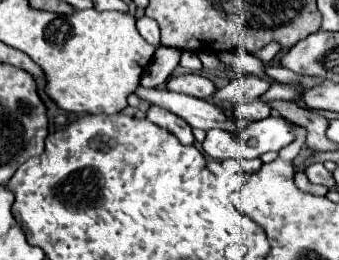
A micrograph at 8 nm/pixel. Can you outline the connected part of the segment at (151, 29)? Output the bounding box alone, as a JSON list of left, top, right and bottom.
[137,17,159,45]

